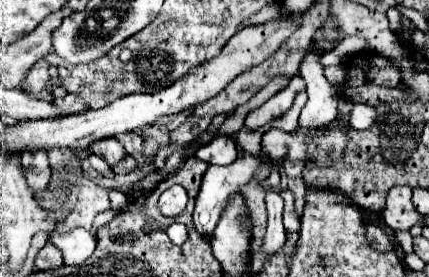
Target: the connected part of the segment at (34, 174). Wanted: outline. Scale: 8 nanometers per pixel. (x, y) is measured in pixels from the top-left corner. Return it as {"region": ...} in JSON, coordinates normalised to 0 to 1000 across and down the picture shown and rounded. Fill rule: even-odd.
{"region":[[[63,545],[49,560],[54,581],[54,632],[63,646],[68,682],[82,697],[105,690],[119,646],[119,603],[110,581],[110,552],[105,545]]]}

